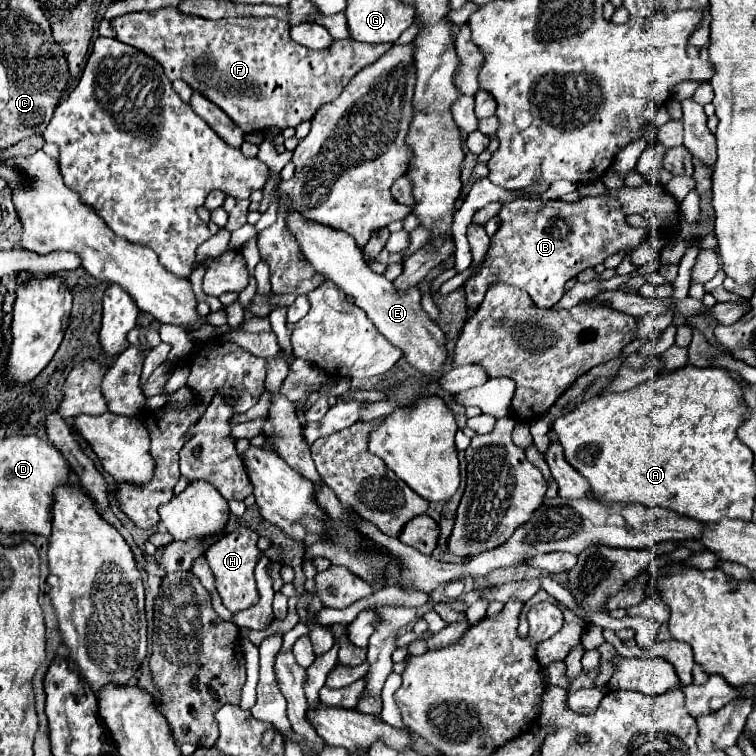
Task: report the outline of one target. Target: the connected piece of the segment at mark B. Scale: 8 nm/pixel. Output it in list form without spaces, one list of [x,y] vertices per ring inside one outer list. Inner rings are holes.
[[[644,183],[640,187],[622,187],[616,191],[608,189],[604,195],[580,197],[578,201],[572,201],[572,203],[566,203],[560,199],[540,201],[540,199],[518,197],[500,209],[498,217],[502,219],[502,225],[490,241],[486,263],[482,265],[480,273],[474,275],[472,279],[468,279],[464,285],[468,309],[476,309],[482,303],[488,287],[498,281],[524,289],[538,307],[554,307],[560,301],[560,297],[564,295],[564,285],[570,277],[576,277],[586,267],[596,267],[596,265],[604,263],[606,257],[610,257],[614,253],[630,255],[644,239],[648,239],[652,235],[652,231],[656,231],[656,235],[672,235],[676,215],[678,215],[678,201],[662,187],[656,187],[650,183]],[[632,213],[642,215],[642,219],[650,221],[652,227],[640,227],[640,229],[630,227],[626,223],[626,215],[632,215]]]

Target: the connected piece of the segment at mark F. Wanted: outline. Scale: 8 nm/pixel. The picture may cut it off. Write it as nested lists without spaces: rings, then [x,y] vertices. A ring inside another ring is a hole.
[[[166,7],[160,11],[134,11],[132,15],[120,15],[120,19],[110,21],[116,39],[128,43],[146,55],[154,57],[166,71],[168,79],[184,79],[192,89],[204,91],[204,95],[216,103],[228,117],[244,131],[262,131],[266,127],[296,127],[298,123],[312,119],[318,107],[330,103],[340,95],[340,91],[350,83],[350,79],[364,67],[374,63],[392,45],[370,45],[356,43],[352,39],[332,41],[332,47],[324,51],[308,49],[288,35],[288,23],[282,19],[204,19],[196,15],[182,15],[176,7]]]

